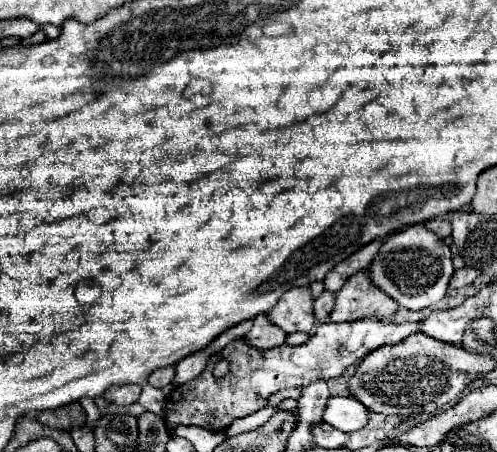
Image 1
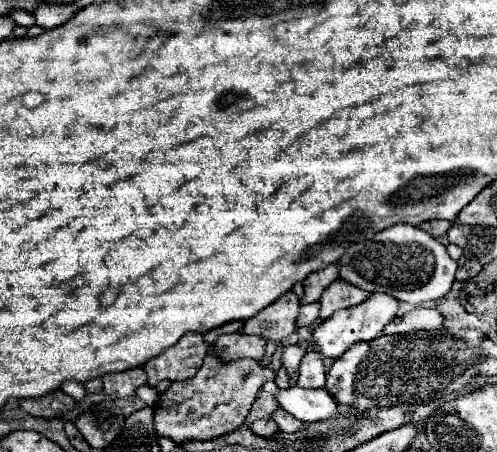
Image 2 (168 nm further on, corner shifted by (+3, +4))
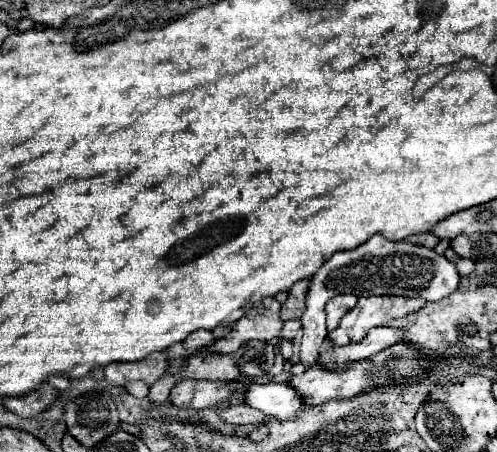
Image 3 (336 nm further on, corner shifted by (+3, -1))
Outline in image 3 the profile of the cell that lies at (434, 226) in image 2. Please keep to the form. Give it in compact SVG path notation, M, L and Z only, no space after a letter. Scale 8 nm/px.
M431 233L411 235L407 241L409 241L409 243L413 243L413 245L421 245L421 247L427 247L427 249L435 249L435 245L439 243L439 239L437 239L435 235L431 235Z

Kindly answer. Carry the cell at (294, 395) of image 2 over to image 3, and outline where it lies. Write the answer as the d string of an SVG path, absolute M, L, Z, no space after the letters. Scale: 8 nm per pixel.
M249 383L245 389L245 403L279 421L297 419L303 413L301 397L285 383Z

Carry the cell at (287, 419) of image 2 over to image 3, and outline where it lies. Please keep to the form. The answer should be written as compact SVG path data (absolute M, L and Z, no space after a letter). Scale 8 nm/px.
M231 405L231 407L225 407L225 409L219 409L217 415L223 419L223 423L227 425L259 425L261 421L263 423L271 423L275 419L271 419L269 415L257 411L257 409L251 409L247 405Z

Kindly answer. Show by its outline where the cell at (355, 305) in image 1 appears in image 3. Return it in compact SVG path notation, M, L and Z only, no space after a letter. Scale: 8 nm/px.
M337 295L333 299L329 299L325 311L327 311L327 331L333 331L339 327L339 319L351 311L357 305L357 297L355 295Z

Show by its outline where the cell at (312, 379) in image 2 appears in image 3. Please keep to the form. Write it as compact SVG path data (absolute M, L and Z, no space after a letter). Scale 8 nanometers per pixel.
M373 235L367 243L349 249L337 251L317 273L311 277L307 291L305 313L301 315L303 339L301 339L301 363L311 367L317 363L319 347L327 337L325 303L335 297L351 291L357 297L369 295L401 295L401 297L423 297L427 301L439 301L447 297L457 287L457 269L443 255L433 249L409 245L405 241L389 241L381 235Z

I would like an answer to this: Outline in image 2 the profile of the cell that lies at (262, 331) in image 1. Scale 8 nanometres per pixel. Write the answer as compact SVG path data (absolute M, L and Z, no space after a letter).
M239 332L219 336L217 342L213 344L215 354L219 354L223 360L239 360L245 356L259 360L265 354L265 346L267 346L265 338L239 334Z

